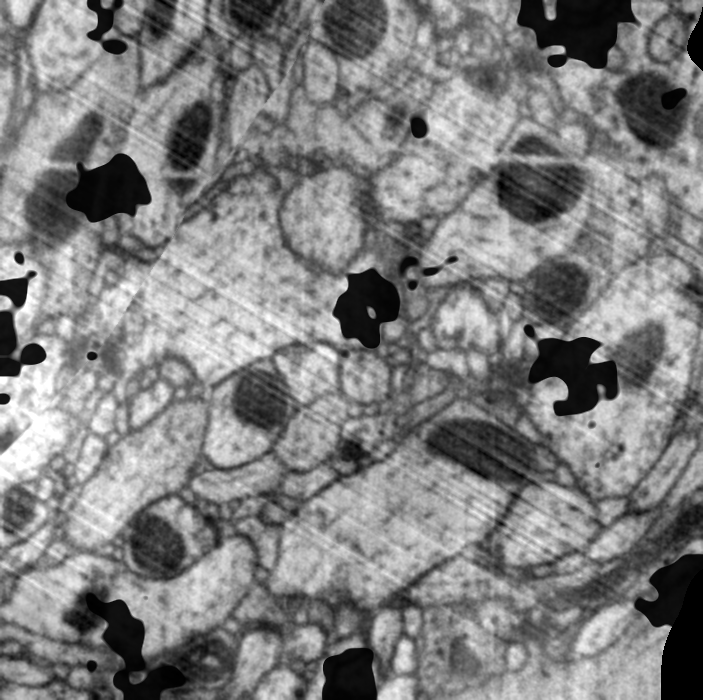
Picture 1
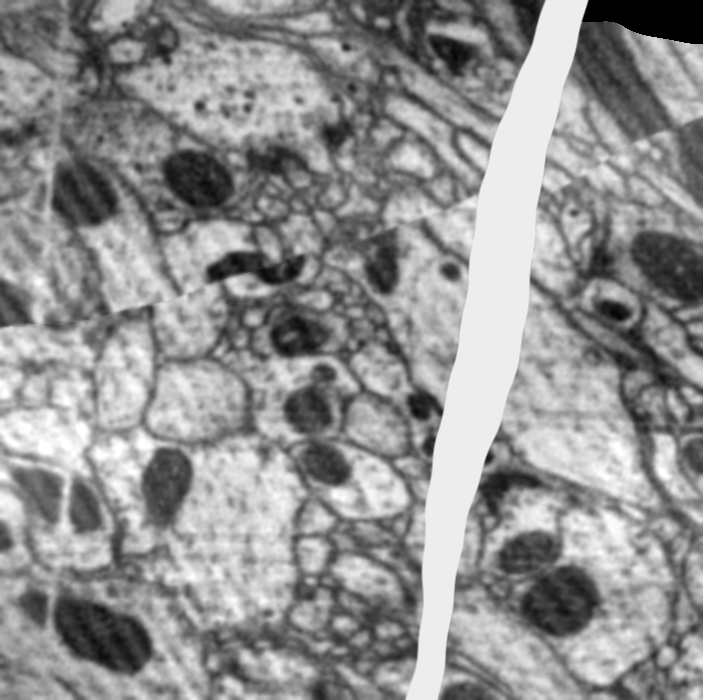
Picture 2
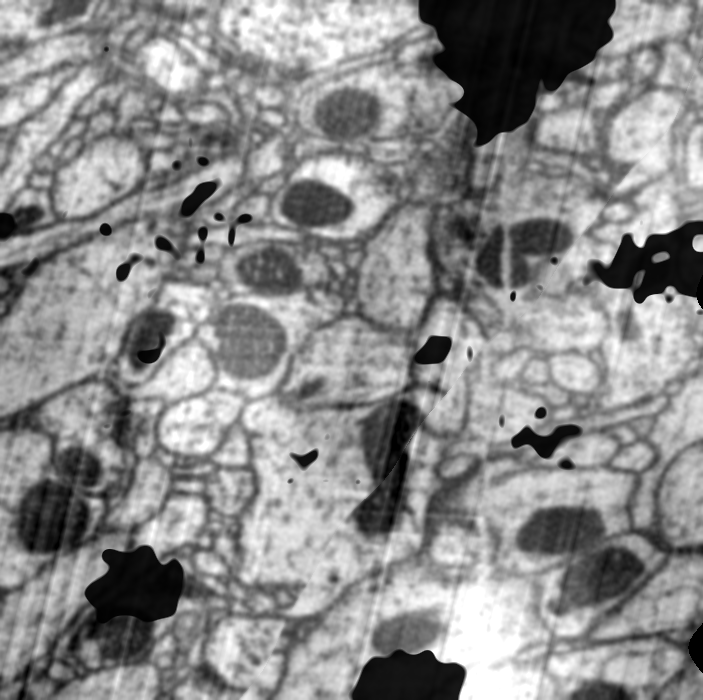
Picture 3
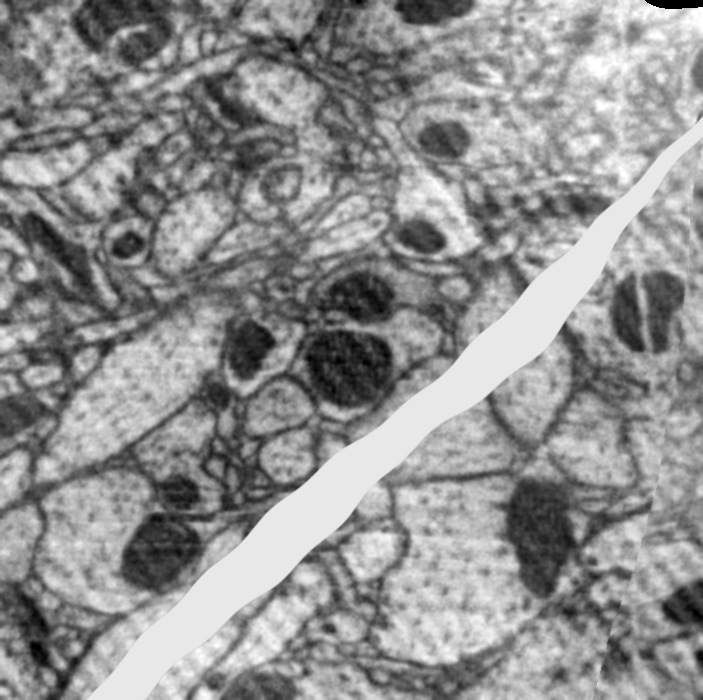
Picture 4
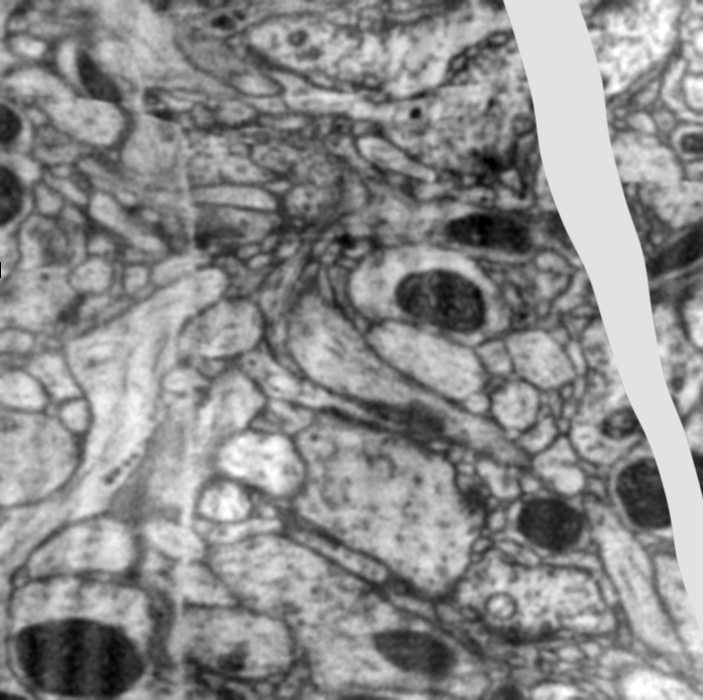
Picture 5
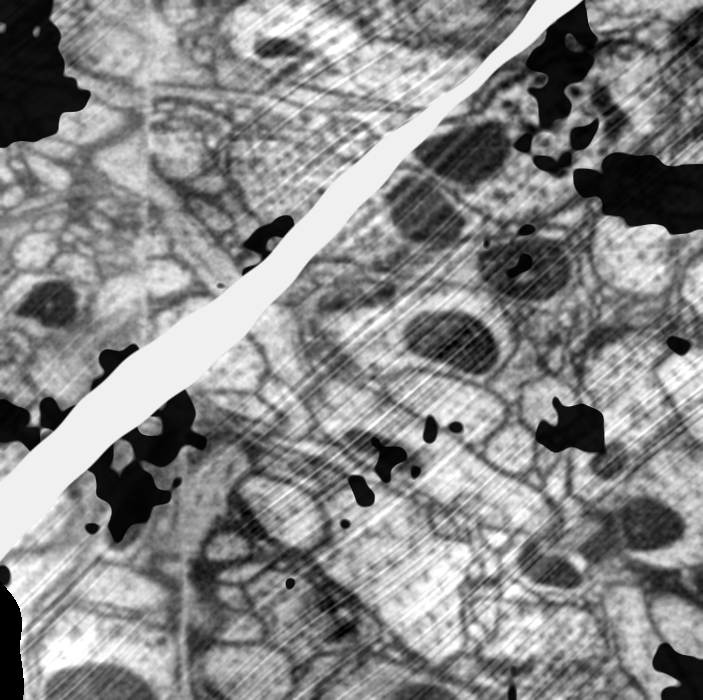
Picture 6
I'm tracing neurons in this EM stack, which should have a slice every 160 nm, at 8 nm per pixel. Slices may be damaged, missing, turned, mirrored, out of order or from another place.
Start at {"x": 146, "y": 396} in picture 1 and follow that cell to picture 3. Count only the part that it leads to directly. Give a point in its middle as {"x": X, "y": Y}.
{"x": 177, "y": 523}

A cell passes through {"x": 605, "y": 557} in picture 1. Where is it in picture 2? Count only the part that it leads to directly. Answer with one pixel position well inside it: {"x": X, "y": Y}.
{"x": 602, "y": 177}

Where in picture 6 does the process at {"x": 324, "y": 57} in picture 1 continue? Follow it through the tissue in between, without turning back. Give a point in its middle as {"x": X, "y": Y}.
{"x": 33, "y": 251}

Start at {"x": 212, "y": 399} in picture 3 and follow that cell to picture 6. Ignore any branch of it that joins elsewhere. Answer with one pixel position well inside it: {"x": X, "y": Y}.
{"x": 513, "y": 448}

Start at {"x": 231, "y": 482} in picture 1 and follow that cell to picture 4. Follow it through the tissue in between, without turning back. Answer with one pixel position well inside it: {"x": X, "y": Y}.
{"x": 217, "y": 553}

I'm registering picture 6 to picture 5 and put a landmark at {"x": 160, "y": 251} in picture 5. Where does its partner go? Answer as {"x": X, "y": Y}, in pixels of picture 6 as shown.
{"x": 109, "y": 243}

